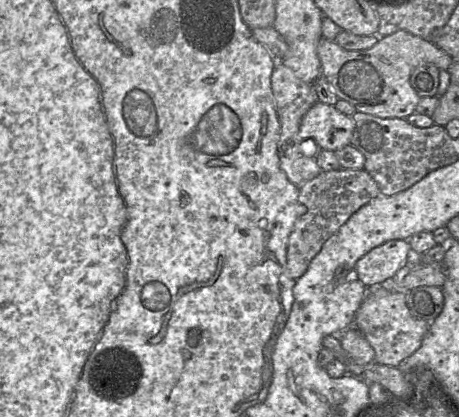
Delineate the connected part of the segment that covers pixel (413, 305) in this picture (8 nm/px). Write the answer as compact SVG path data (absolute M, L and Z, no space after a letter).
M419 286L406 293L406 302L414 317L431 323L443 309L443 290L436 286Z

